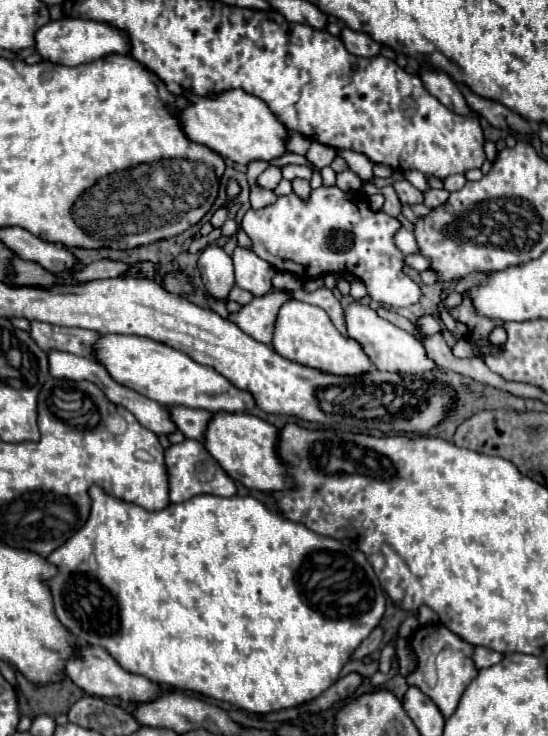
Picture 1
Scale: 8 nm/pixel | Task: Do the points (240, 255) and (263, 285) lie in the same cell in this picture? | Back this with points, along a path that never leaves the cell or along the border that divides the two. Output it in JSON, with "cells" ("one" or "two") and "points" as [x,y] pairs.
{"cells":"one","points":[[250,285]]}

